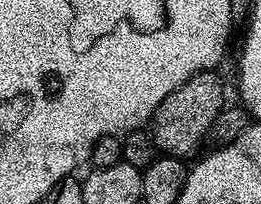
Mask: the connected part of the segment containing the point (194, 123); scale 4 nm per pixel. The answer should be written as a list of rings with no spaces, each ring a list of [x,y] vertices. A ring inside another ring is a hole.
[[[216,70],[200,71],[162,101],[151,120],[151,134],[158,152],[188,160],[189,155],[196,156],[202,150],[200,147],[205,143],[207,129],[211,129],[211,121],[215,121],[227,103],[225,87],[217,74]]]

